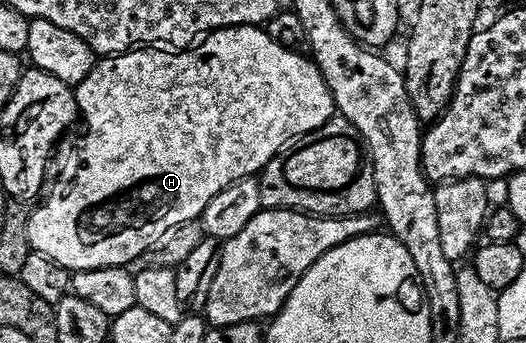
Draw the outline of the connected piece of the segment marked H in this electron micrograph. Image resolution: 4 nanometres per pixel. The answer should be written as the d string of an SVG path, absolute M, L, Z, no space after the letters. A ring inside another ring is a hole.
M230 25L227 29L212 30L204 39L198 40L192 47L182 48L180 51L170 51L165 47L134 47L127 53L118 53L116 55L105 55L94 64L93 69L86 77L83 78L78 85L75 86L75 96L77 98L77 108L79 110L80 120L85 120L85 142L81 145L81 166L77 169L77 174L73 177L73 182L69 185L69 190L62 197L53 197L46 205L35 208L29 214L29 248L34 253L42 253L50 257L55 263L59 263L63 268L70 271L78 269L98 269L99 267L107 267L108 265L128 266L128 261L136 262L142 253L147 251L147 247L151 247L151 243L155 243L155 239L159 239L159 235L163 235L163 231L167 231L167 227L175 227L184 221L196 221L200 218L201 213L207 207L207 203L211 203L211 199L215 199L215 195L219 195L219 191L223 191L232 183L244 177L251 177L260 174L262 167L271 160L274 155L288 145L295 137L302 137L303 134L309 133L312 129L318 129L324 121L334 116L333 96L327 87L327 83L323 79L323 75L317 69L317 65L304 52L298 51L296 48L288 49L280 46L275 39L268 36L264 28L255 25Z

